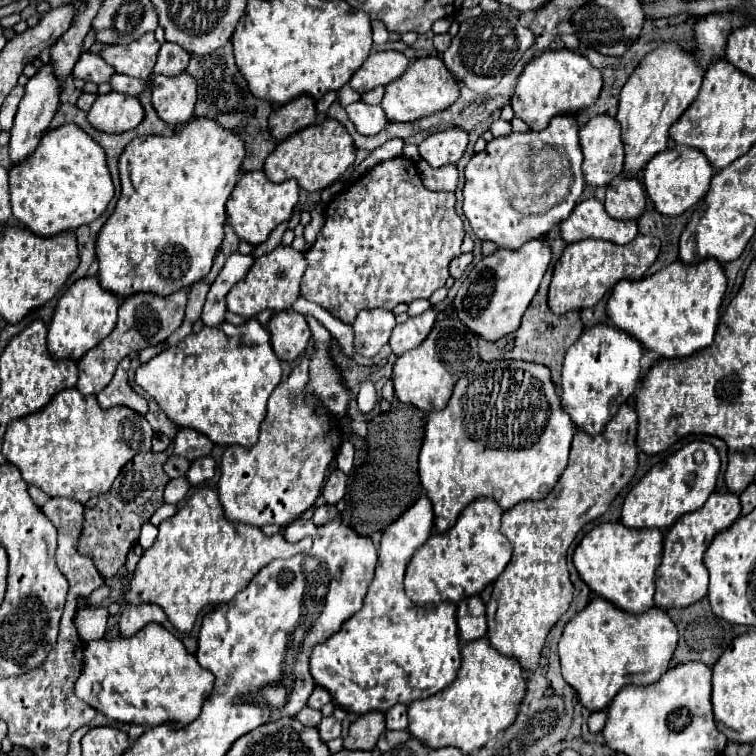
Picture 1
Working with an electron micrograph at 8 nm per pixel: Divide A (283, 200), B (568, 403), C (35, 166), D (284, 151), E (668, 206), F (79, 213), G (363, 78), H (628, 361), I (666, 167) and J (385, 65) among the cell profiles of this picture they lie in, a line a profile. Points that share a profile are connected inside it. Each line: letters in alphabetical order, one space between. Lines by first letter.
A
B H
C F
D
E I
G J

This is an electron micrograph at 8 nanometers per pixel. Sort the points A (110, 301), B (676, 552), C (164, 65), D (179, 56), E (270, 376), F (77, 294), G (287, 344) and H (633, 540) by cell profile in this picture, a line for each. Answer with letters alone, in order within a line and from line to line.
A F
B
C D
E
G
H

